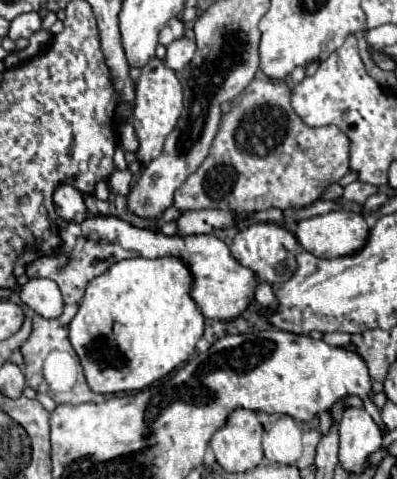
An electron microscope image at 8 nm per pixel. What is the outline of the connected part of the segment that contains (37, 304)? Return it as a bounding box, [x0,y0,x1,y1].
[20,279,64,319]

